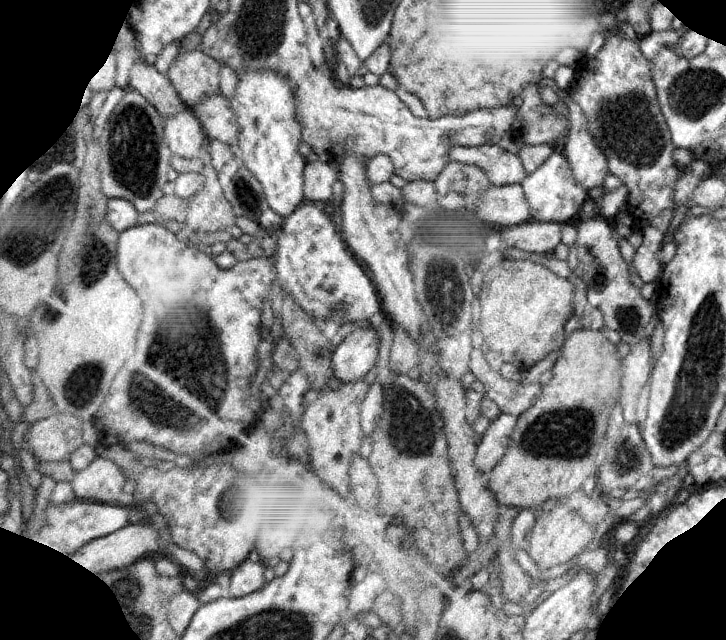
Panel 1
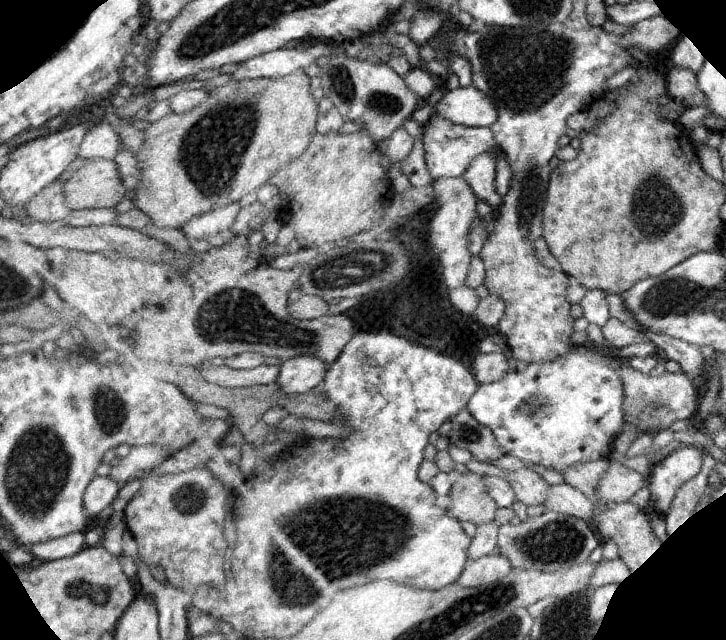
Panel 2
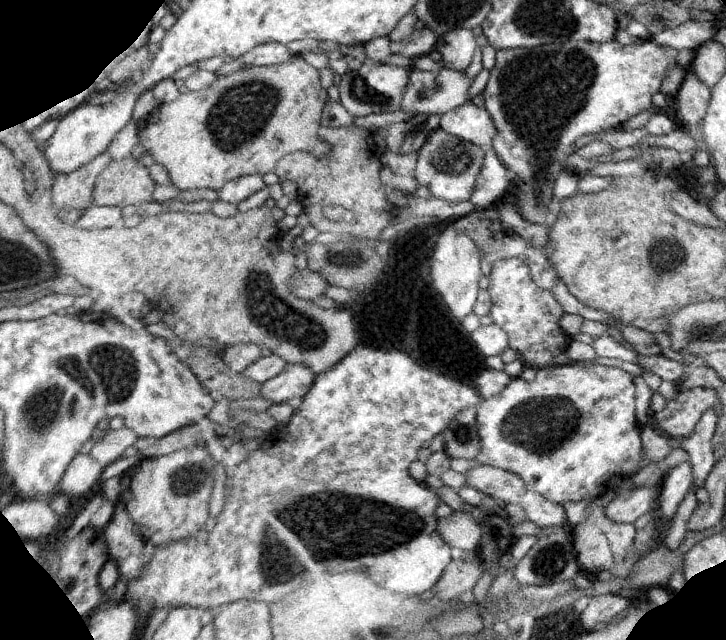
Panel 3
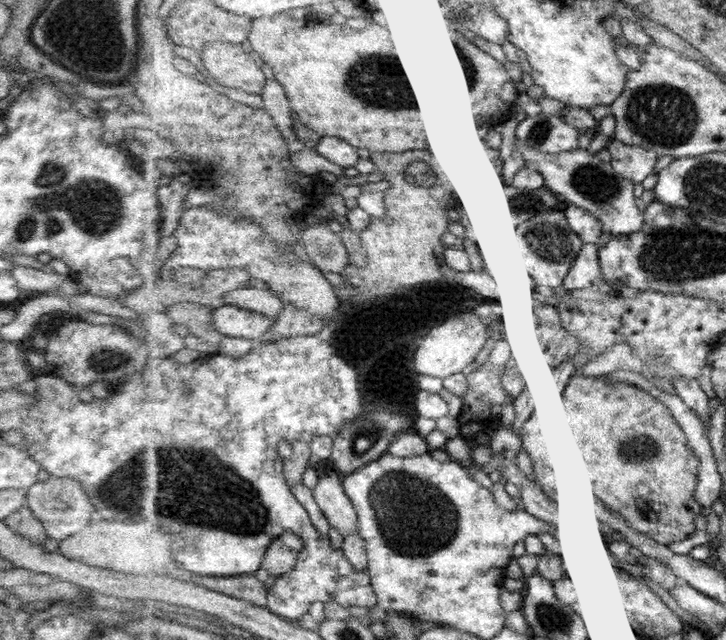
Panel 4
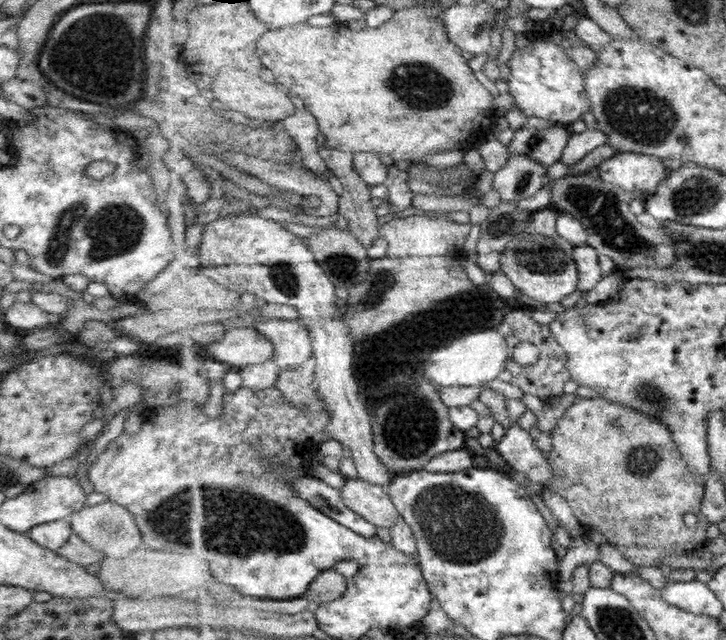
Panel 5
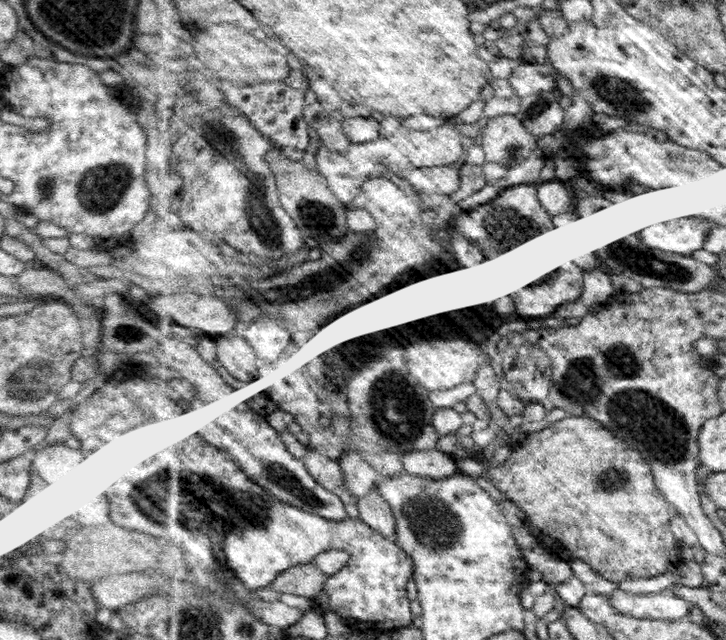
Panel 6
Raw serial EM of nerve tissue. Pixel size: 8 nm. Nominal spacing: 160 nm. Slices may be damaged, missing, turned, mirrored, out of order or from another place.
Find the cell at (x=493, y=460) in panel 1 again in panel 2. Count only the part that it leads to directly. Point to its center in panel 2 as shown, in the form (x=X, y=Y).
(x=202, y=228)

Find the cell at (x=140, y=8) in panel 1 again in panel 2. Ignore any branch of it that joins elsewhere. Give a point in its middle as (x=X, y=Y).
(x=666, y=477)

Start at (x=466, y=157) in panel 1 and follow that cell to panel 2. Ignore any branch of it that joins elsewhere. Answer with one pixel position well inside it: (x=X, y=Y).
(x=481, y=176)

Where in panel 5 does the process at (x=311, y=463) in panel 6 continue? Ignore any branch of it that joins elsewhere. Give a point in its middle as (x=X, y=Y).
(x=370, y=500)

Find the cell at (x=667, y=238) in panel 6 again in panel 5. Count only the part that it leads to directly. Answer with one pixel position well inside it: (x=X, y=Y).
(x=694, y=195)

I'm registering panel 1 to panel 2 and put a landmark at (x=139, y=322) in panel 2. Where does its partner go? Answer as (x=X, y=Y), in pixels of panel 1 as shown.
(x=408, y=518)

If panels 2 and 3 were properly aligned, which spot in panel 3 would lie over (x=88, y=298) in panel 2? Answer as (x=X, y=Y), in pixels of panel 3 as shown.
(x=109, y=282)

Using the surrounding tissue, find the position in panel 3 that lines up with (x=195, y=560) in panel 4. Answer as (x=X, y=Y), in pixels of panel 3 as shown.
(x=391, y=591)

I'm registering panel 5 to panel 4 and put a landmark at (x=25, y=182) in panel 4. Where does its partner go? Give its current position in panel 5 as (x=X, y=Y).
(x=56, y=213)

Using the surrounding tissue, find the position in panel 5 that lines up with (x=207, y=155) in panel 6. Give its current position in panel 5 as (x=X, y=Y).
(x=222, y=198)

